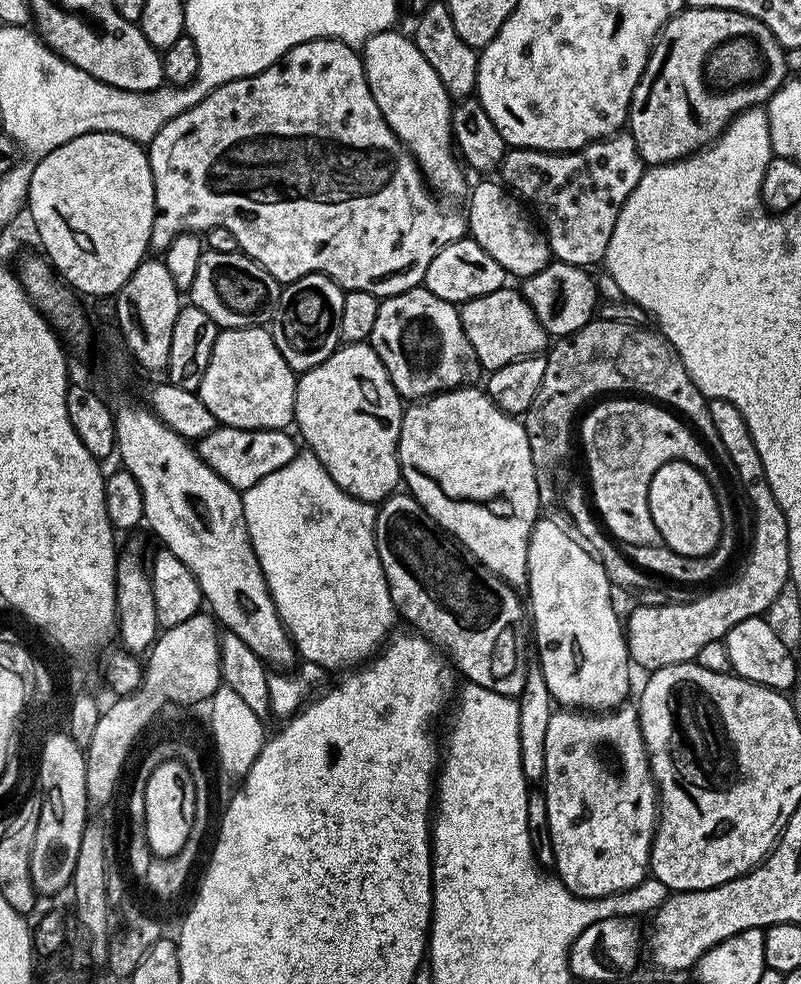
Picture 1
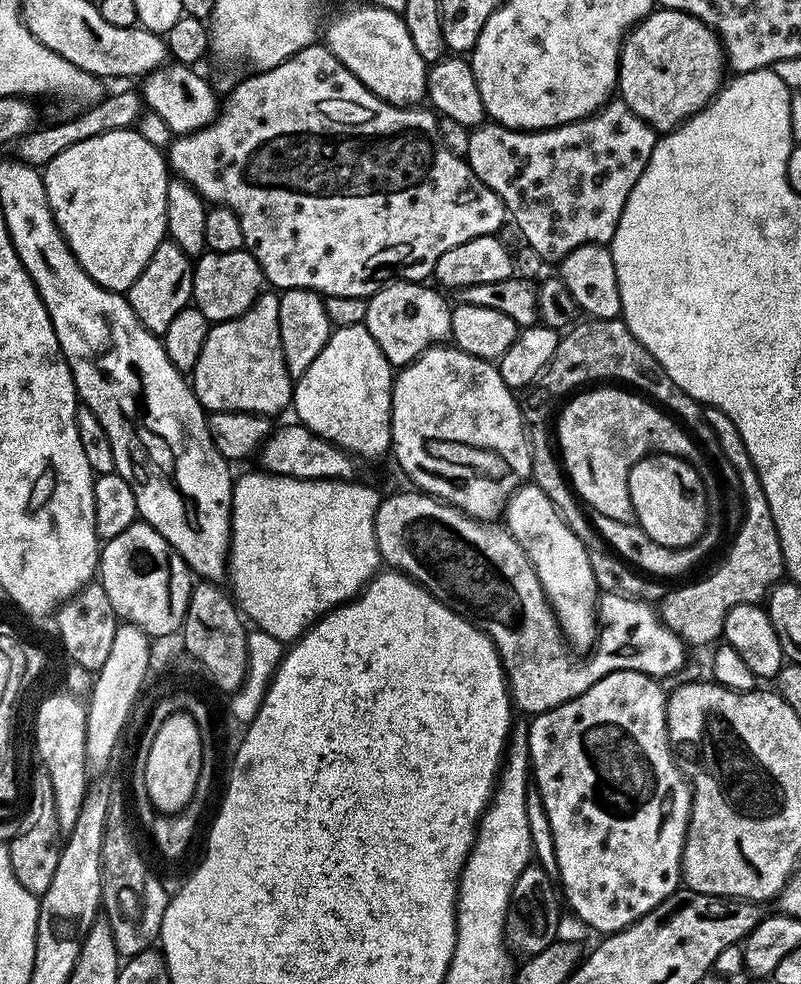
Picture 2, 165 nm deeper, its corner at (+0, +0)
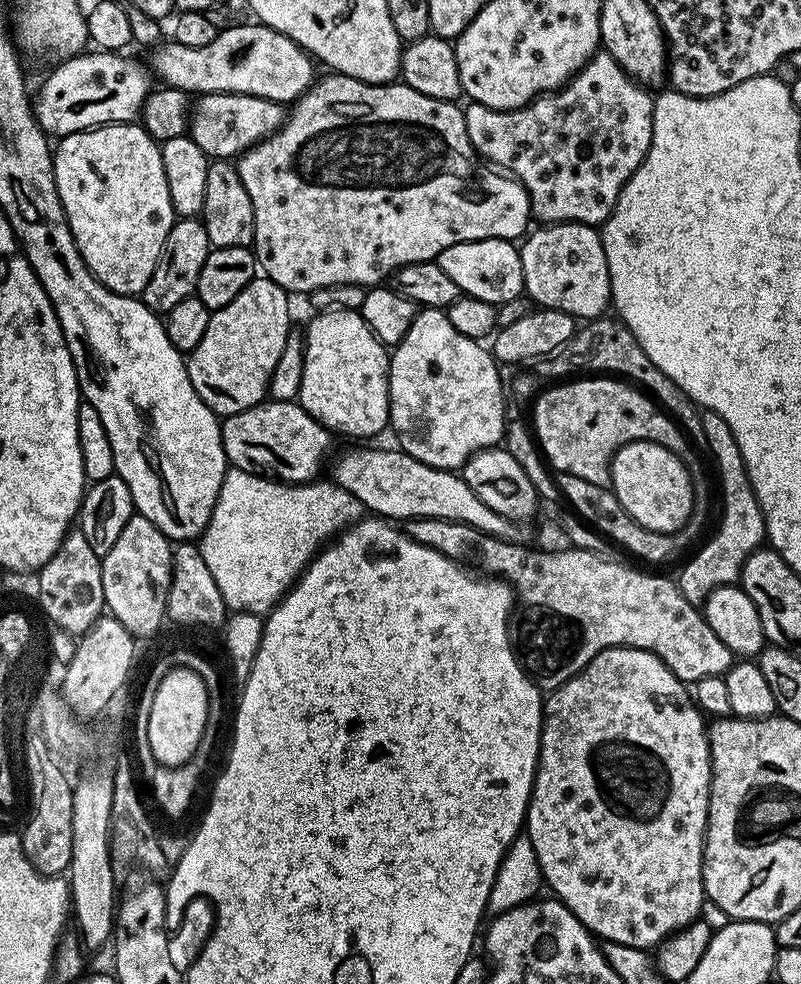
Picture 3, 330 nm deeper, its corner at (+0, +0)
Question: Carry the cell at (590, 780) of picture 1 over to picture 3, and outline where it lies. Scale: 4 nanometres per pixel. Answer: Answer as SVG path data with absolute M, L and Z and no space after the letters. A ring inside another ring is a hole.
M607 648L595 656L574 678L570 678L562 686L551 689L547 693L544 702L544 729L540 735L540 761L536 763L536 780L532 783L532 797L528 803L526 835L528 835L530 842L534 846L534 854L538 854L540 875L543 883L547 887L549 884L556 891L553 892L555 899L566 905L582 921L584 927L592 933L593 937L599 938L601 941L622 943L626 946L645 950L655 949L657 945L667 940L673 932L681 932L689 924L693 924L695 920L701 919L703 912L700 911L703 910L704 904L706 905L704 894L704 835L708 829L708 803L710 802L710 790L712 789L712 754L708 745L708 724L706 719L704 720L703 714L700 713L699 706L692 701L688 688L689 685L685 681L678 679L670 670L670 666L666 666L666 662L662 662L662 658L658 658L653 652L647 652L641 648Z

